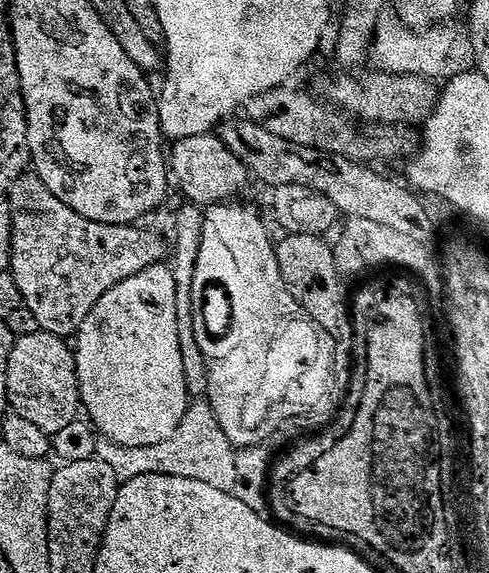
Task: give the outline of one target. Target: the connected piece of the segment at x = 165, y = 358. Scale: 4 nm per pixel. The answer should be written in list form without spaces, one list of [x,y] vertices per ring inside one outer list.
[[[167,265],[150,267],[121,281],[121,285],[113,285],[113,289],[93,305],[89,317],[85,317],[79,326],[75,341],[73,350],[75,372],[79,374],[79,398],[102,438],[104,435],[112,439],[116,448],[130,449],[158,445],[177,433],[177,425],[180,425],[189,406],[189,396],[184,347],[179,342],[175,275]]]

